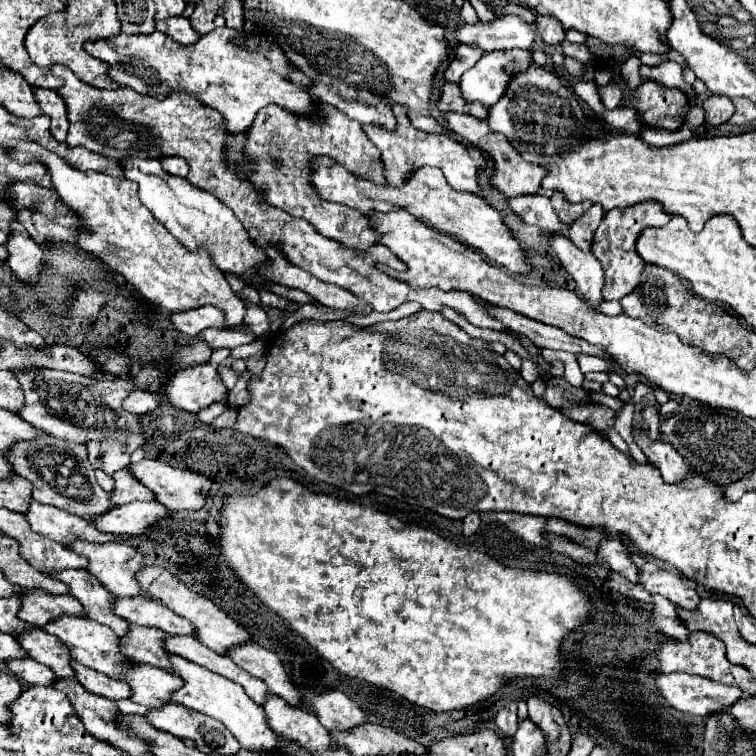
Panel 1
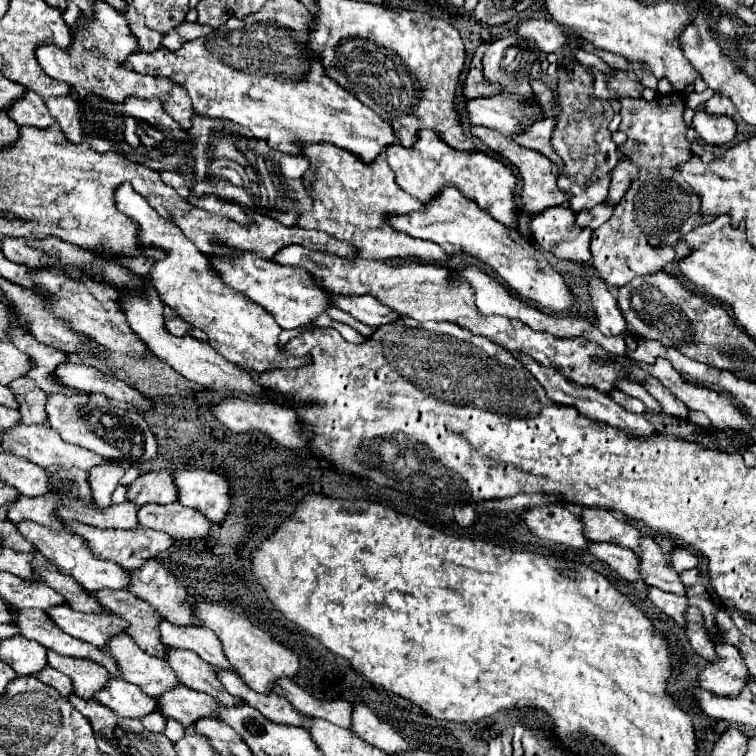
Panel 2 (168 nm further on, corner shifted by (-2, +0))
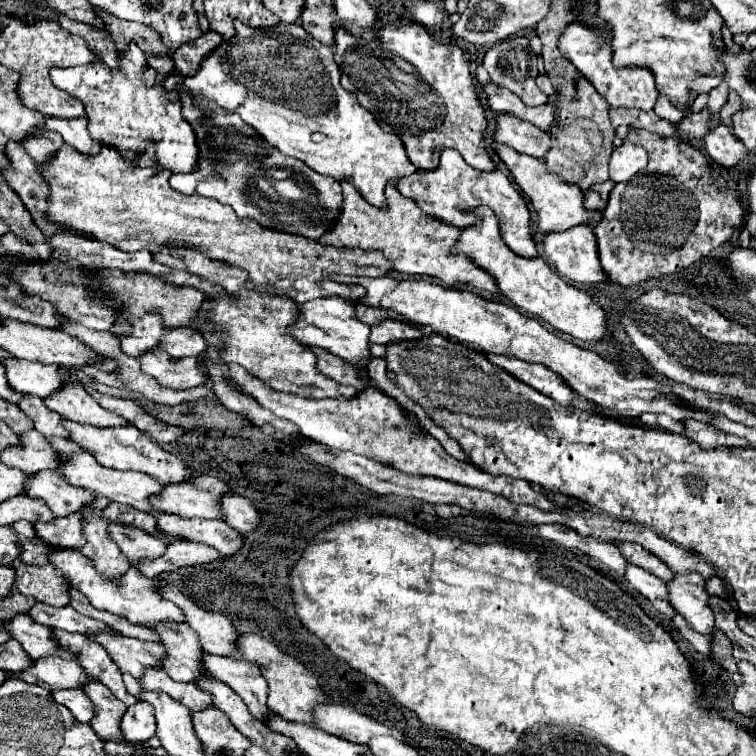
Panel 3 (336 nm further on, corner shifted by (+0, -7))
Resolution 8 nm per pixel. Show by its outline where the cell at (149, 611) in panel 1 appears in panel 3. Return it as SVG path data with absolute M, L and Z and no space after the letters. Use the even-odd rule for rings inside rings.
M208 652L200 654L200 664L208 676L220 678L222 682L226 682L246 702L246 706L256 718L262 720L268 714L268 708L266 708L268 686L258 666L246 660L240 662L240 660L232 660L232 658L224 658Z

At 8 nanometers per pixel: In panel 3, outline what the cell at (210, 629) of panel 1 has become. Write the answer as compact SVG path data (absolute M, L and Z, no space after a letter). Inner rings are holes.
M238 634L236 646L238 646L238 652L242 654L242 660L248 660L260 666L268 682L268 708L274 714L280 714L282 718L312 724L312 708L324 702L324 690L320 688L314 672L310 672L296 658L284 654L274 642L262 638L260 634Z

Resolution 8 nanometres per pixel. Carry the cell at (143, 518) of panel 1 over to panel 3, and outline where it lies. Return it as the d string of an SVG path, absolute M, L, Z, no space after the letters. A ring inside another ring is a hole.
M158 514L156 522L164 534L172 534L174 538L202 542L216 548L220 554L230 556L242 546L242 536L228 528L224 520L204 520L204 518L182 518L176 514Z

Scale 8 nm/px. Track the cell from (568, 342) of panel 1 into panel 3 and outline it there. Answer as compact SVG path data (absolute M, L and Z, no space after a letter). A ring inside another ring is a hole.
M688 418L688 422L682 422L682 424L684 424L684 428L686 428L684 434L686 434L692 442L700 444L700 446L706 448L706 450L708 450L708 448L720 448L720 446L728 446L728 448L732 448L732 446L746 448L746 446L748 446L748 442L746 442L744 438L724 434L724 432L720 432L720 430L708 426L708 424L696 422L696 420L690 420L690 418Z

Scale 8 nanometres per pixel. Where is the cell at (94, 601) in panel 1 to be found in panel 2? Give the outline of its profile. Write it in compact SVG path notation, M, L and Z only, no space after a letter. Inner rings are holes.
M102 591L102 595L96 595L96 597L106 609L114 611L116 615L120 615L130 623L128 635L146 653L166 659L168 647L162 645L160 631L158 631L158 625L164 617L150 603L138 599L130 591L114 591L114 595L110 595L110 591Z

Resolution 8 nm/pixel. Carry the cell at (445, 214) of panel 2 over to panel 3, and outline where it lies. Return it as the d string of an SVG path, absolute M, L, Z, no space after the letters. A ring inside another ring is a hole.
M480 206L480 210L476 210L476 218L480 218L480 224L462 230L456 246L452 246L454 254L466 254L476 266L480 266L486 274L490 274L496 280L498 290L512 304L548 322L556 330L580 340L598 340L604 336L606 314L596 302L592 302L592 298L586 292L566 284L542 258L522 258L518 254L512 254L512 250L508 250L508 246L500 238L498 222L490 208Z

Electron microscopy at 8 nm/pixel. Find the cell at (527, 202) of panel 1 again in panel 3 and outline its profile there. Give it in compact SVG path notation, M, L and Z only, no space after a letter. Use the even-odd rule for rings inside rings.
M576 226L576 230L544 234L542 248L546 260L560 272L560 276L580 284L606 280L598 260L596 236L592 228Z

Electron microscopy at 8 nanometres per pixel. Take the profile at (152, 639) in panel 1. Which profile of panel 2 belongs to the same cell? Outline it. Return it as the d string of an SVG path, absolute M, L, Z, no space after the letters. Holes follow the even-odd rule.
M170 649L168 651L168 661L170 661L170 667L174 669L174 673L178 675L182 685L186 685L194 691L214 695L214 699L218 699L226 707L234 707L234 705L242 703L242 699L230 695L222 687L222 683L216 677L214 667L208 665L206 661L202 661L192 651L172 651Z

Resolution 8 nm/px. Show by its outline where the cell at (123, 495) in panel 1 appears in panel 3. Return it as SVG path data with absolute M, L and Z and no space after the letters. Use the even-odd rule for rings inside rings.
M196 476L188 482L164 484L164 490L152 498L152 506L184 518L222 518L216 502L226 490L228 486L214 476Z

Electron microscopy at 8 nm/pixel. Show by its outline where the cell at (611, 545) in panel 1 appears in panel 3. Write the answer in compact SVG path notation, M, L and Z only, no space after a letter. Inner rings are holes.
M698 572L676 574L668 586L668 602L684 616L692 630L702 634L712 634L714 616L708 608L708 592L704 590L704 578Z

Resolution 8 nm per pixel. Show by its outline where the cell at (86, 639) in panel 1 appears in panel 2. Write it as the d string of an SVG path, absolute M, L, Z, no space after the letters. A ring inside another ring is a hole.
M128 635L110 639L110 653L118 659L122 677L128 683L140 685L142 691L148 691L152 697L158 697L180 683L164 659L144 653Z

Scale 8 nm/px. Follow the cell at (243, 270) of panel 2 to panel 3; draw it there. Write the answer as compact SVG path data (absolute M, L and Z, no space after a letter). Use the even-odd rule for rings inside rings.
M332 294L332 296L324 296L324 298L316 298L316 300L300 304L300 318L292 326L288 326L288 334L292 334L298 342L304 342L304 346L322 346L330 350L332 354L340 356L342 360L358 366L362 370L360 376L368 380L366 366L370 356L370 350L368 350L370 326L356 318L354 300Z

